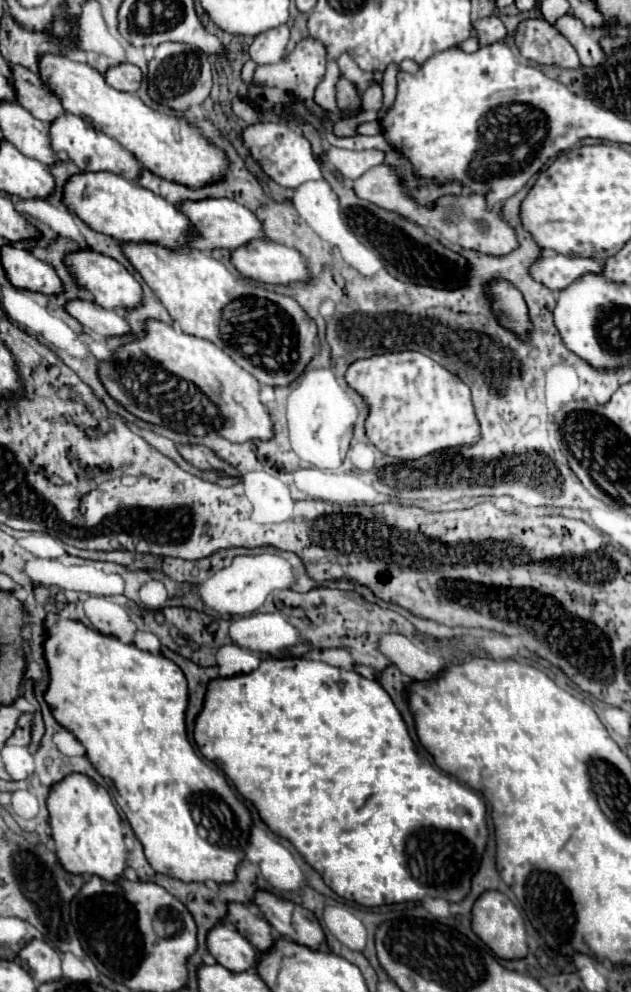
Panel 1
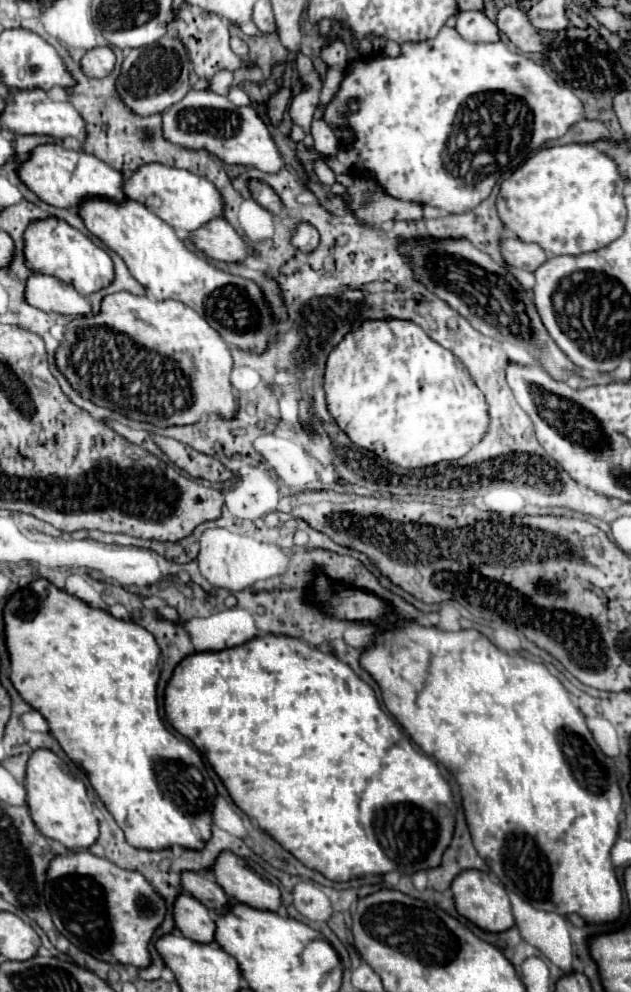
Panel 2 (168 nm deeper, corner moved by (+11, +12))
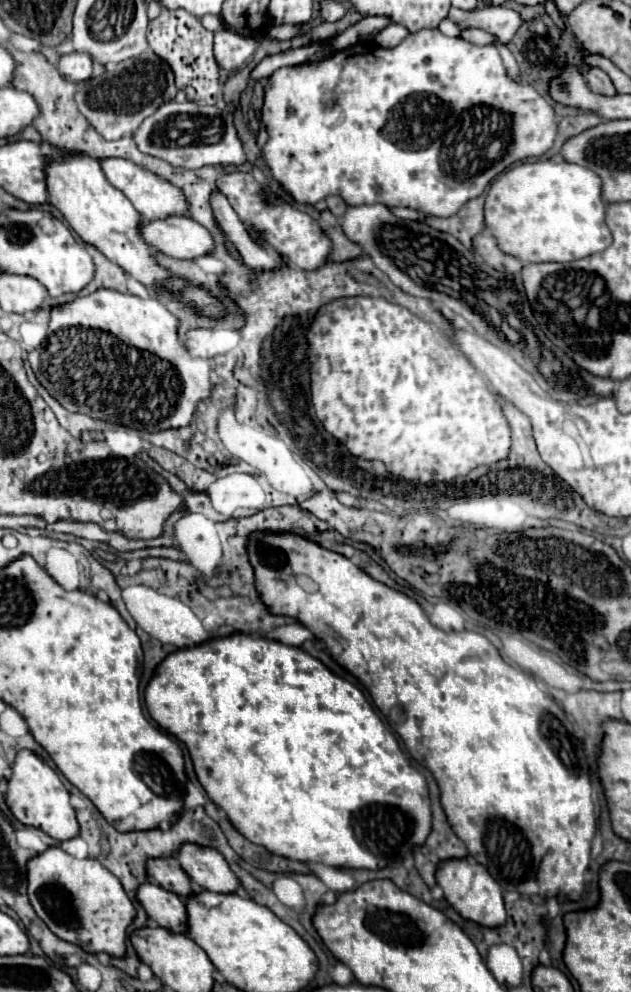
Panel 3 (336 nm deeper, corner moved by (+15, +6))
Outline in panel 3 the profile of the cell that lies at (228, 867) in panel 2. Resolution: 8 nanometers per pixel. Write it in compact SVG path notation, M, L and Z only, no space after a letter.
M181 844L175 858L181 868L185 868L185 874L193 880L193 884L203 890L229 894L241 886L237 876L231 872L227 860L213 848Z

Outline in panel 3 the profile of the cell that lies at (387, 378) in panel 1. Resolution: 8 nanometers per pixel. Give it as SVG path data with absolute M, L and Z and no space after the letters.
M353 296L353 298L341 298L333 300L325 306L321 306L321 312L313 318L313 324L307 328L305 338L309 340L309 374L311 374L311 402L315 408L317 418L325 426L325 430L335 436L353 456L359 456L363 460L381 460L385 468L401 476L405 480L417 480L417 482L451 482L459 476L469 474L477 466L489 466L499 460L505 460L511 452L511 426L497 402L497 396L493 394L489 382L469 364L469 360L459 354L449 338L435 328L433 324L421 320L419 316L411 314L407 308L387 302L385 298L369 298L369 296Z

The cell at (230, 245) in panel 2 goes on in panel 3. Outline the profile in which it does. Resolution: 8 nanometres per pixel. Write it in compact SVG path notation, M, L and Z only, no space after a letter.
M169 216L169 220L143 220L141 238L153 250L171 258L197 258L213 248L211 234L189 216Z

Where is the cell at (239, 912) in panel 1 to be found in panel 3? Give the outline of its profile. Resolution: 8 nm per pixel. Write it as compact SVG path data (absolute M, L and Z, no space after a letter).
M161 856L161 858L149 858L147 860L147 876L153 878L161 888L181 896L187 900L193 894L193 886L189 876L181 870L179 862L173 856Z

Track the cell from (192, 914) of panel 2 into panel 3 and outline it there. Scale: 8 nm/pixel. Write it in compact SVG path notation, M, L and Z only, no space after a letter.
M147 880L137 888L135 898L145 908L153 924L171 932L187 932L185 904L177 894L161 888L159 884L153 884L153 880Z

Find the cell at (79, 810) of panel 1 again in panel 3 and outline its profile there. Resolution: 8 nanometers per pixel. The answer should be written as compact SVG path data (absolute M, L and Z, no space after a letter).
M21 750L13 762L11 778L7 780L7 794L5 802L11 810L11 814L27 826L35 826L43 832L47 832L51 838L63 842L79 834L79 824L75 818L75 810L69 802L69 792L59 780L59 776L33 752Z

